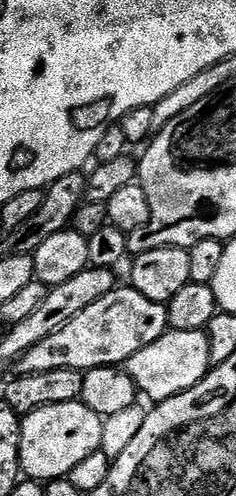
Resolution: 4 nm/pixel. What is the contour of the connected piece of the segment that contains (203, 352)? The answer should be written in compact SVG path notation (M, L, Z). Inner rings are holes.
M207 330L203 331L165 331L164 336L146 349L138 349L134 357L130 357L126 364L128 375L134 381L137 392L153 404L166 401L202 381L208 374L212 362L210 361L210 341Z

